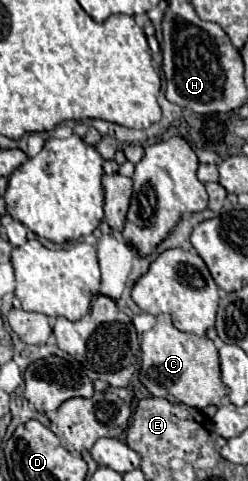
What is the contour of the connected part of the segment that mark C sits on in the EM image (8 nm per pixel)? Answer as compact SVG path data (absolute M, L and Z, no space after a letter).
M160 314L152 330L142 334L140 342L142 366L140 382L156 398L166 398L172 404L186 404L192 408L206 408L210 404L220 404L228 388L220 380L220 362L214 342L206 336L186 334L172 326L170 316Z

